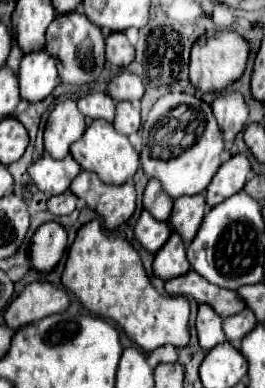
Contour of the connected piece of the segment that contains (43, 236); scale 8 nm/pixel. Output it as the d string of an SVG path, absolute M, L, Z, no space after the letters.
M46 222L32 238L30 260L38 272L50 272L66 252L66 230L58 222Z

